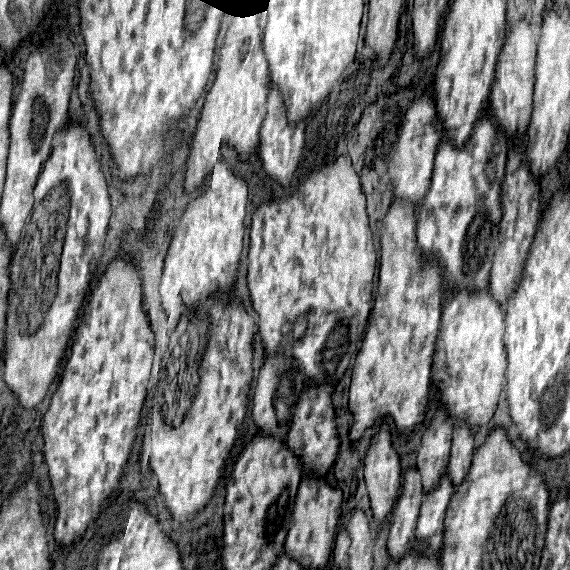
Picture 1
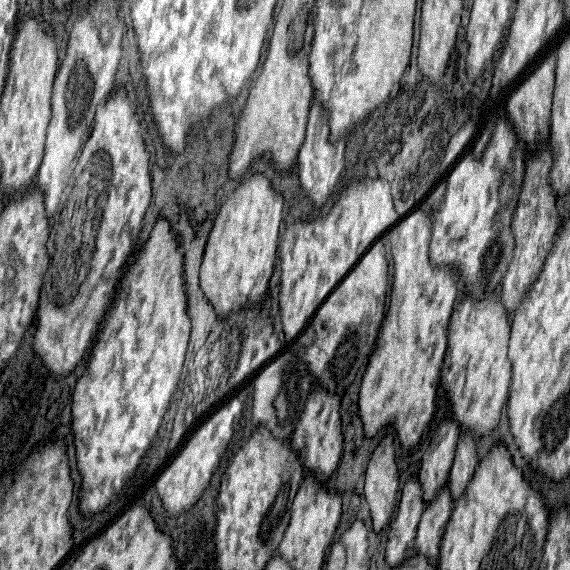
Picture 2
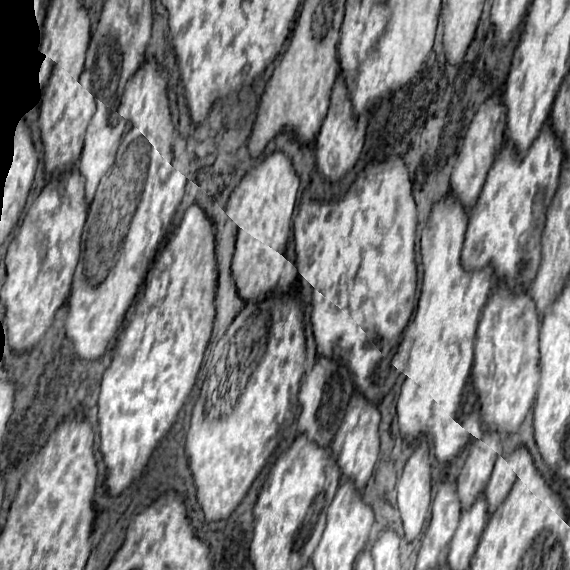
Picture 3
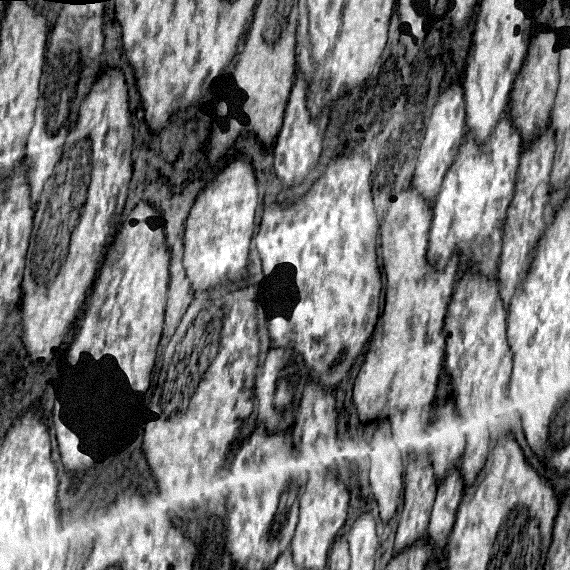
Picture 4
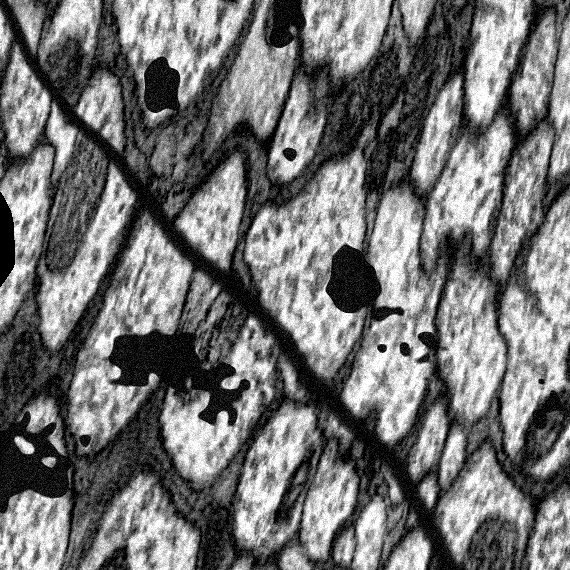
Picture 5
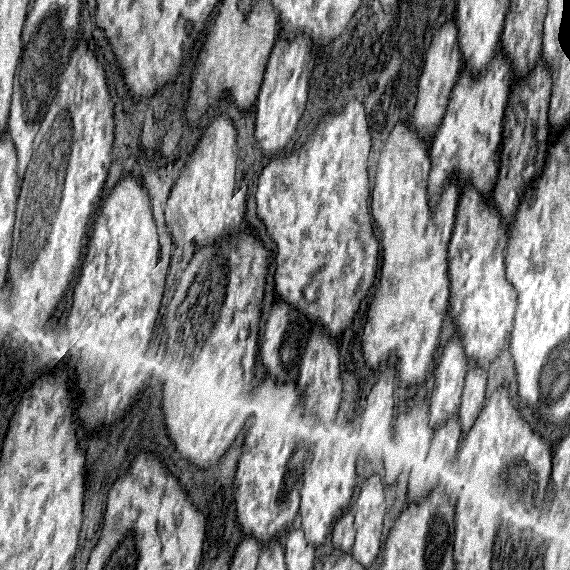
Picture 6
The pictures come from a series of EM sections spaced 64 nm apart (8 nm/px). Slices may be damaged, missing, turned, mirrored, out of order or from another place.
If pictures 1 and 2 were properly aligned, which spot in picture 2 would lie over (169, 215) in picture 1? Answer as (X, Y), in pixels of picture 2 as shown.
(214, 203)

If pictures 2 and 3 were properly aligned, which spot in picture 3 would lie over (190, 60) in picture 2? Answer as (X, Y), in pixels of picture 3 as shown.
(220, 43)

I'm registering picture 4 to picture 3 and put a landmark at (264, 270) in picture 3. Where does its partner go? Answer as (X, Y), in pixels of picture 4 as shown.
(215, 269)

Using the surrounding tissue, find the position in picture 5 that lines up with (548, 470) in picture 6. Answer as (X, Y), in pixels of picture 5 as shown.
(527, 521)

